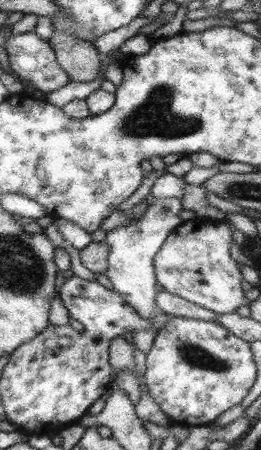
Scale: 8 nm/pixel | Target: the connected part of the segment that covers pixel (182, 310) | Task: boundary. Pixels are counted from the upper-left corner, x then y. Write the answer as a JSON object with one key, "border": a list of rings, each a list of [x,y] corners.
{"border":[[[157,292],[155,296],[155,305],[162,313],[169,316],[182,318],[194,318],[194,320],[216,321],[216,313],[202,308],[192,302],[188,302],[180,296],[168,292]]]}

